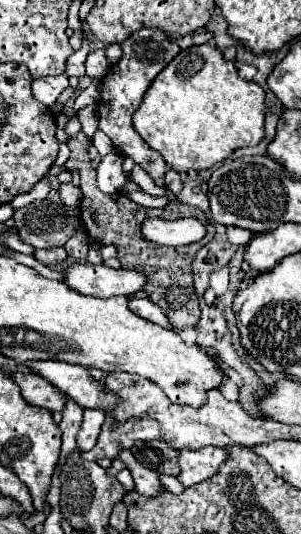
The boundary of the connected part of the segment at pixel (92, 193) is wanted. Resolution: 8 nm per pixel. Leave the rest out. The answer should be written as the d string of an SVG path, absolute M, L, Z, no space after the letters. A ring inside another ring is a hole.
M83 130L77 136L69 138L67 146L71 150L71 156L69 156L67 164L65 164L69 172L71 170L79 170L79 174L81 174L81 186L79 188L83 192L83 198L81 198L79 210L81 210L81 224L85 226L87 236L91 240L99 242L101 246L113 244L117 248L117 258L121 260L123 268L145 272L145 276L147 276L145 292L149 294L149 298L159 308L163 308L163 312L171 320L173 328L195 326L199 322L201 312L199 312L199 300L197 300L197 294L195 294L195 288L193 288L193 266L191 264L193 264L193 258L195 258L197 250L213 238L215 228L209 224L207 216L199 208L183 204L179 200L169 202L165 208L145 208L145 206L139 206L133 200L129 200L123 192L103 194L97 188L97 170L91 164L89 150L87 150L91 144L93 144L91 138ZM187 216L193 216L193 218L201 220L203 226L207 226L207 236L203 240L193 242L189 246L175 246L173 248L173 246L159 246L159 244L143 238L143 234L141 234L141 224L147 218L175 220L175 218L187 218Z

